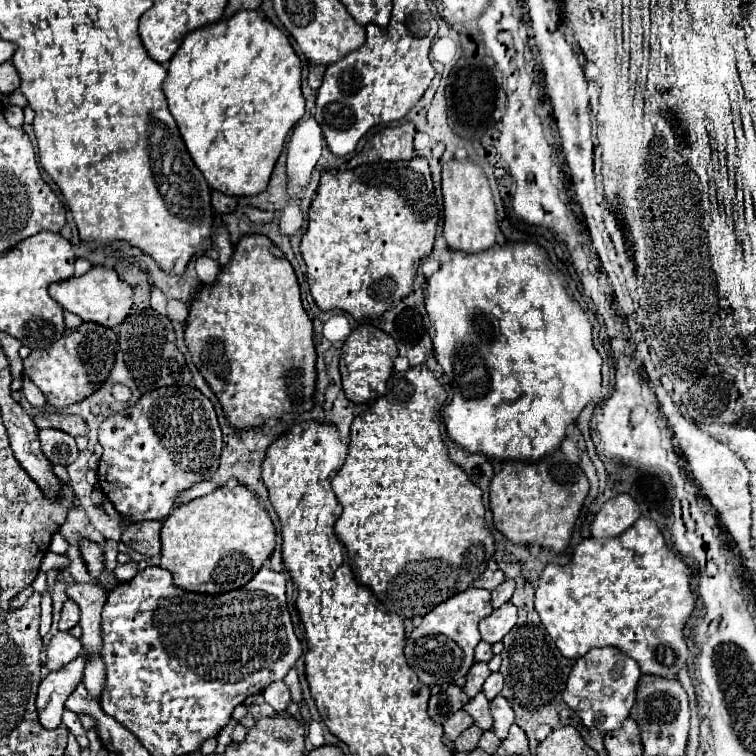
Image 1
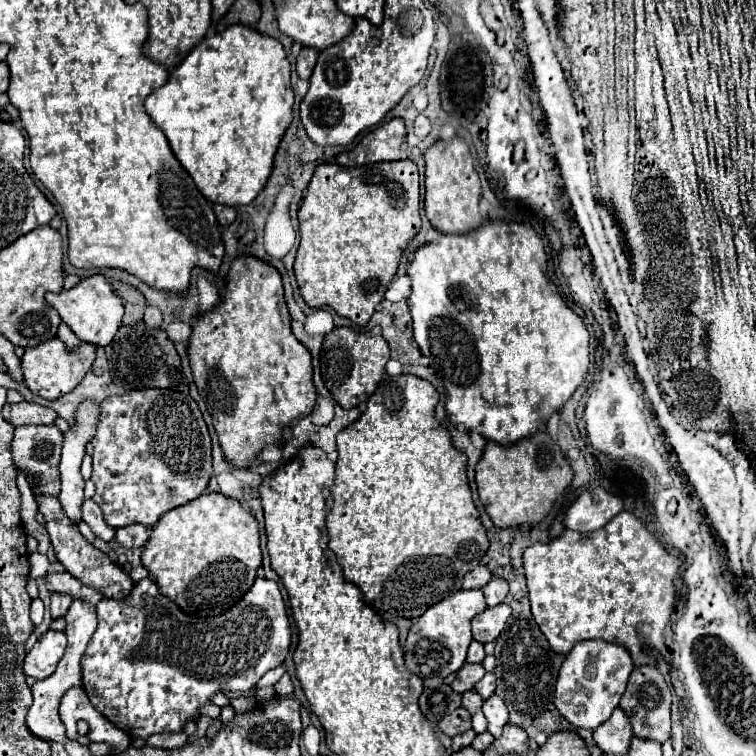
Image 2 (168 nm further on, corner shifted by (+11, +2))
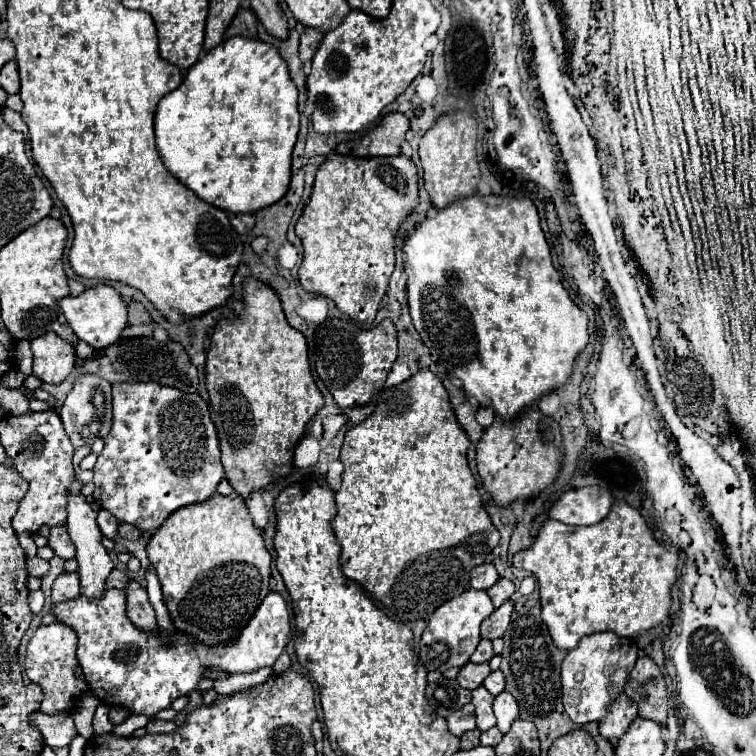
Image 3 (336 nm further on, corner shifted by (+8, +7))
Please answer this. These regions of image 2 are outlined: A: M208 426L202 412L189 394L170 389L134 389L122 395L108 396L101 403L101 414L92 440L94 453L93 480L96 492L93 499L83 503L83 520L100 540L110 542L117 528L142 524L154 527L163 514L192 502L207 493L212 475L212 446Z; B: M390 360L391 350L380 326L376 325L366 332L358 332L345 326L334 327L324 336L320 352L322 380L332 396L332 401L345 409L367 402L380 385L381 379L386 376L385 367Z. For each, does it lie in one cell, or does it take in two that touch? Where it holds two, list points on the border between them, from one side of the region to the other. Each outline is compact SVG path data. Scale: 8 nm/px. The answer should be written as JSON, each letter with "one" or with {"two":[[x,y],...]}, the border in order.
{"A":{"two":[[93,499],[101,510],[103,519],[115,529]]},"B":"one"}

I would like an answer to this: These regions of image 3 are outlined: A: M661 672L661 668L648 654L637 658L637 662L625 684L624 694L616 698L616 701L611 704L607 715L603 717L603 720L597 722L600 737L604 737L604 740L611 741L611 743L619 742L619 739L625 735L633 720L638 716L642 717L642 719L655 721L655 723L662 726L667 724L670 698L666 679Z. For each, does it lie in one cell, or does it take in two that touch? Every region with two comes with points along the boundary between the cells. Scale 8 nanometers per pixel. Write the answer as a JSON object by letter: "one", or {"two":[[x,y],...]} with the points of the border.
{"A":{"two":[[624,694],[636,704],[638,715]]}}

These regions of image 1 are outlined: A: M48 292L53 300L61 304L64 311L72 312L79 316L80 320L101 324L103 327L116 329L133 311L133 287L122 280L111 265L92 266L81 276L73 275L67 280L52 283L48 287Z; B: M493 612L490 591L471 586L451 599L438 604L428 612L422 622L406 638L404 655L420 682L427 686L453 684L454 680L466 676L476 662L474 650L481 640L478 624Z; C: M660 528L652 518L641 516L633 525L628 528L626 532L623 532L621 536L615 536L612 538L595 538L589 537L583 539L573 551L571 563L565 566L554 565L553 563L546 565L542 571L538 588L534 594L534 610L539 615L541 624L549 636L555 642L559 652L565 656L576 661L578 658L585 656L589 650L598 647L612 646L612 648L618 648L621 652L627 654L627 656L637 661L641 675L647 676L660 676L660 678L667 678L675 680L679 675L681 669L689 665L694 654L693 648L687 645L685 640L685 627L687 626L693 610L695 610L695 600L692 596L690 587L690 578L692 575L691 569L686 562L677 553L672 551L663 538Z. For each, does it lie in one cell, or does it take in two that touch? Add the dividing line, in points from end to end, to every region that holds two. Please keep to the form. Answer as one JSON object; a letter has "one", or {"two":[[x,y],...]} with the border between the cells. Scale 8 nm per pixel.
{"A":"one","B":"one","C":"one"}

